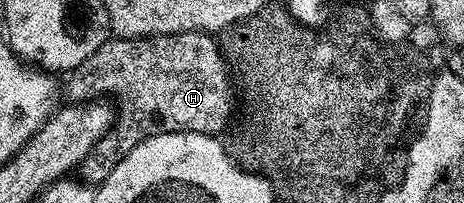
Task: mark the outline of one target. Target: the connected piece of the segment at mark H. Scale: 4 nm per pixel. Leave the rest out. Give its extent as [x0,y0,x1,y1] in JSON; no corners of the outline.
[68,30,235,184]

